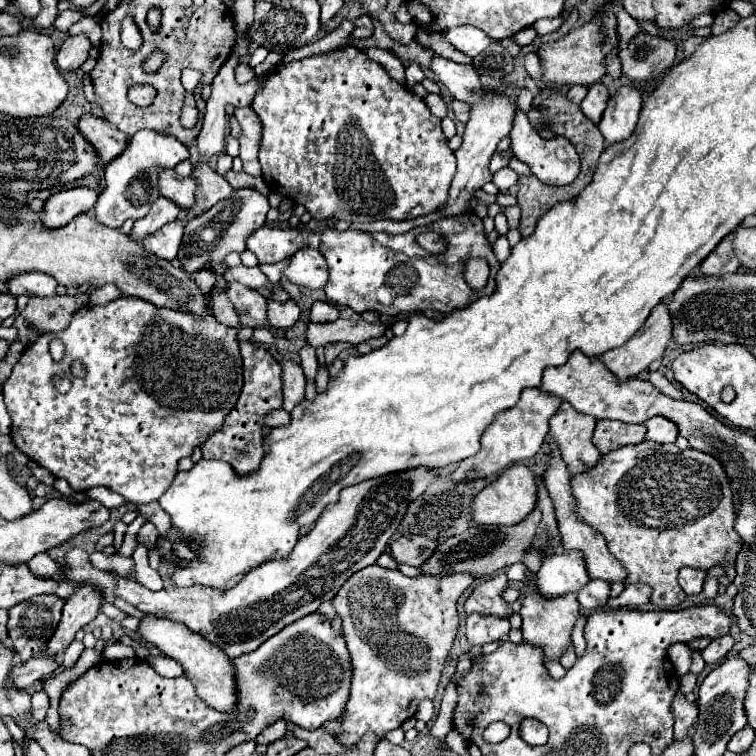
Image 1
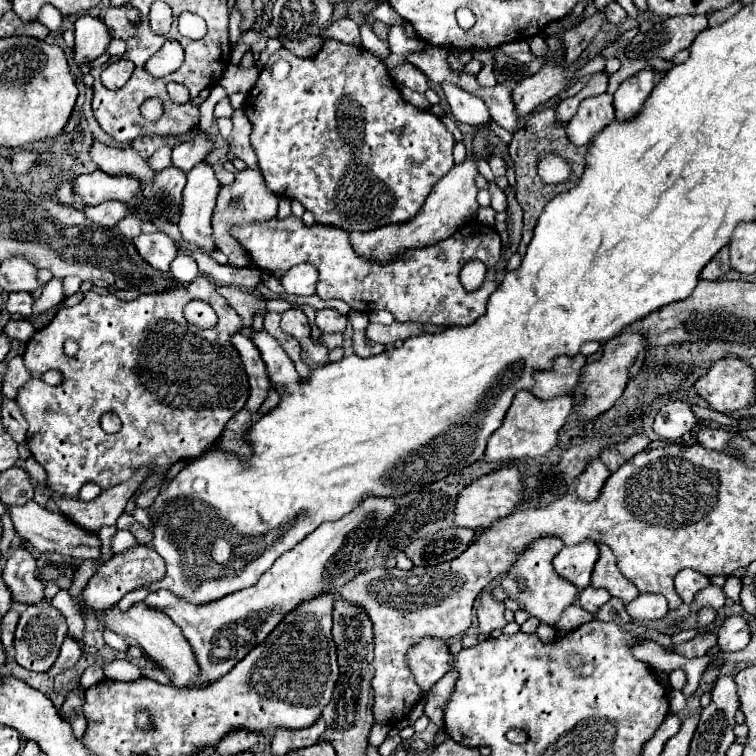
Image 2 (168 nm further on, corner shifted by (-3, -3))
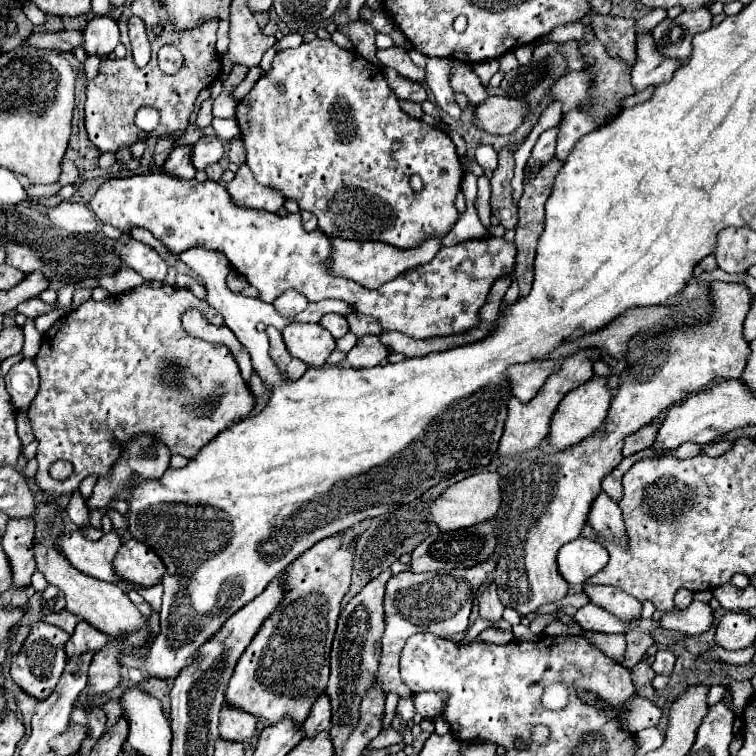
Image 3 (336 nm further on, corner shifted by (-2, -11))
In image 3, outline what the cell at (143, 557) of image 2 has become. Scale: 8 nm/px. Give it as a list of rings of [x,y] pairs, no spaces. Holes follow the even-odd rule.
[[[125,540],[113,560],[115,572],[135,588],[149,588],[157,584],[165,572],[163,560],[155,556],[143,542]]]

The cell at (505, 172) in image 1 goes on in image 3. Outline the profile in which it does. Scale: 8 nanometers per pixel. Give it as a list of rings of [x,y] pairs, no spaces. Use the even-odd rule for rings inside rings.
[[[479,146],[475,150],[475,160],[477,164],[483,168],[483,170],[495,170],[497,168],[497,152],[491,148],[491,146]]]

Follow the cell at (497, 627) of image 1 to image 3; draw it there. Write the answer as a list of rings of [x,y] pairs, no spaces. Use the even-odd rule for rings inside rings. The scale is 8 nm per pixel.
[[[489,582],[481,594],[481,600],[479,600],[479,614],[489,620],[489,622],[497,622],[501,618],[501,612],[503,612],[503,604],[499,602],[497,598],[497,588],[495,588],[495,582]]]

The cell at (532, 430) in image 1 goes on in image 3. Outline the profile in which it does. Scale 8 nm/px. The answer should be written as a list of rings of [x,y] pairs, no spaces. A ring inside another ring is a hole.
[[[589,348],[587,352],[577,352],[575,356],[567,356],[561,360],[561,368],[559,372],[553,372],[547,378],[547,384],[543,384],[543,388],[537,392],[537,396],[523,404],[517,398],[511,398],[507,404],[507,422],[505,422],[505,432],[501,436],[499,442],[499,454],[501,456],[515,456],[519,452],[527,452],[533,450],[535,446],[539,446],[547,434],[549,434],[549,422],[553,412],[557,410],[559,402],[565,398],[567,392],[571,392],[573,388],[577,388],[579,384],[585,384],[587,380],[593,378],[593,358],[601,358],[603,352],[599,352],[597,348]]]

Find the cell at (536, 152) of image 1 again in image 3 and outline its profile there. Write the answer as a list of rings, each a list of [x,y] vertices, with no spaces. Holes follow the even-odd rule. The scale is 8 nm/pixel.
[[[453,62],[453,72],[451,72],[449,80],[451,80],[451,88],[457,92],[463,92],[473,106],[487,98],[487,90],[481,86],[477,74],[473,72],[473,68],[469,64]]]

